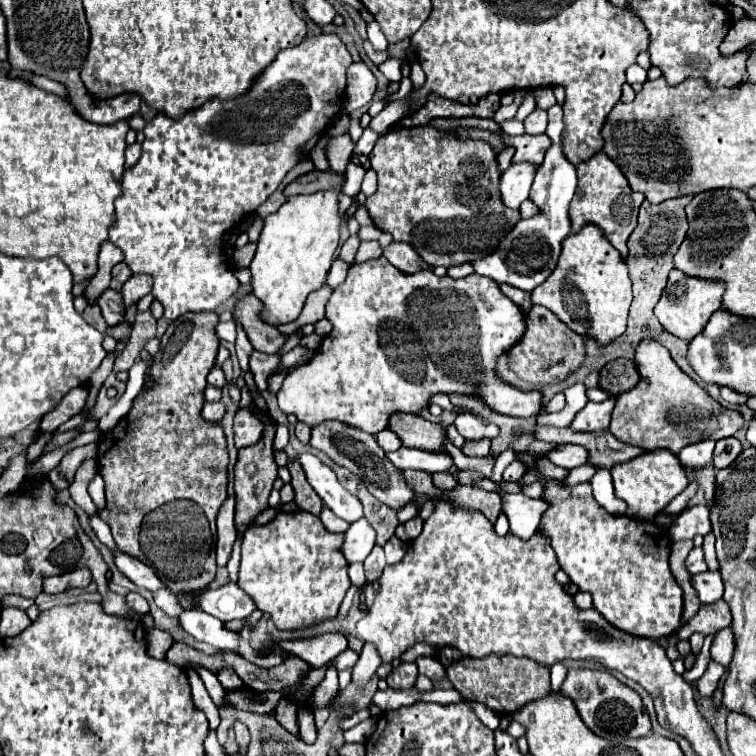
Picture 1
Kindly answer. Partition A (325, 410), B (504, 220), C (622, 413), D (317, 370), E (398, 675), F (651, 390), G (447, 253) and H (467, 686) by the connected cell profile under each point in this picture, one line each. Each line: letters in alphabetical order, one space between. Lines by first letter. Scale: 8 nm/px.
A D
B G
C F
E
H

